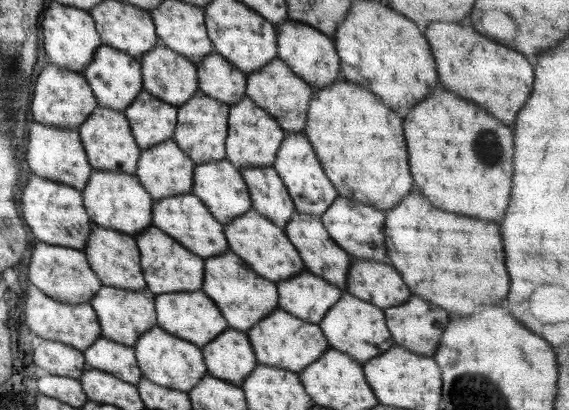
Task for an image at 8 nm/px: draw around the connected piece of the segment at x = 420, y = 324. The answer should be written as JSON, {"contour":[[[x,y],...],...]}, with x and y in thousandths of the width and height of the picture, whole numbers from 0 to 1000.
{"contour":[[[722,724],[715,739],[684,749],[673,763],[694,844],[754,873],[768,851],[779,798],[789,788],[779,754],[736,724]]]}

